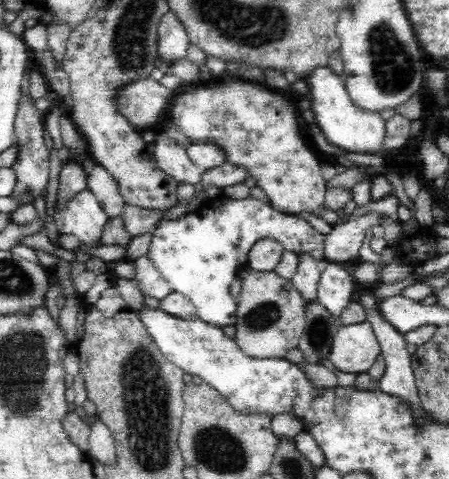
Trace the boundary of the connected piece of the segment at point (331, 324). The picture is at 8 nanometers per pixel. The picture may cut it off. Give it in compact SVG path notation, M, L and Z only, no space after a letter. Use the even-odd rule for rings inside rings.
M318 300L305 304L305 329L297 348L302 352L306 362L310 364L328 363L334 335L341 325Z

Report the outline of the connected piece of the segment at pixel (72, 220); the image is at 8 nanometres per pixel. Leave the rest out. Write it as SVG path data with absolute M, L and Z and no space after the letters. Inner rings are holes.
M89 189L82 190L64 205L55 202L53 220L59 234L72 234L81 244L94 245L101 240L108 219L105 209Z

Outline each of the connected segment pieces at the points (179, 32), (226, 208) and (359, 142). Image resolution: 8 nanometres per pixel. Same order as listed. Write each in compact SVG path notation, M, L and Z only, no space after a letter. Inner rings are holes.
M171 10L162 15L157 28L157 47L160 61L166 67L172 67L177 60L186 57L189 36Z
M226 198L224 200L226 204L222 206L216 206L216 208L198 208L198 212L192 211L183 217L178 217L177 219L172 220L162 220L160 221L152 230L152 239L150 240L150 246L148 246L148 257L150 261L154 264L159 270L159 273L162 275L162 278L168 282L172 291L184 295L188 300L191 300L193 305L197 308L197 316L208 324L223 327L234 325L236 322L236 307L237 301L230 294L230 285L232 281L237 278L237 274L241 269L245 268L248 262L248 256L250 250L260 239L274 239L279 243L285 250L292 251L296 254L310 255L316 261L321 261L324 259L324 242L325 235L315 230L305 219L298 217L297 214L289 215L286 213L278 212L274 210L270 205L264 203L262 200L257 200L256 198L244 198L240 200L234 200Z
M326 65L310 71L304 78L312 96L311 108L315 114L315 123L324 132L328 142L347 152L365 155L378 155L389 158L390 150L386 149L386 120L380 113L367 112L358 108L350 99L344 81Z

